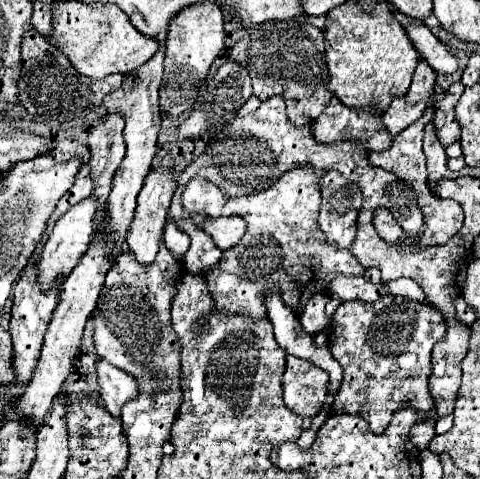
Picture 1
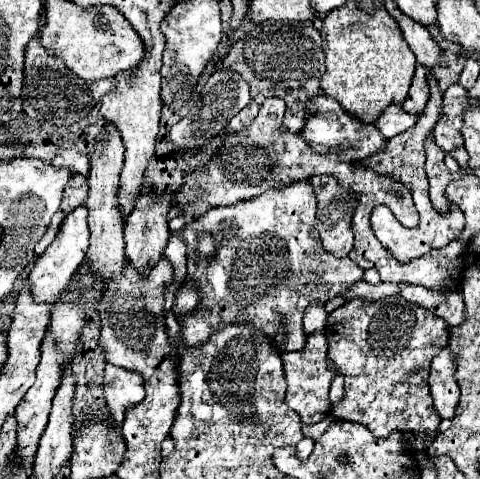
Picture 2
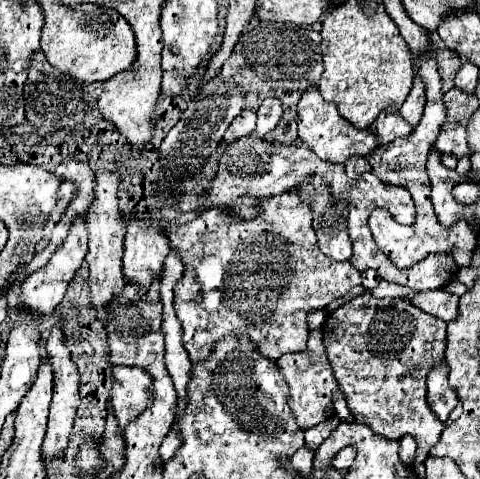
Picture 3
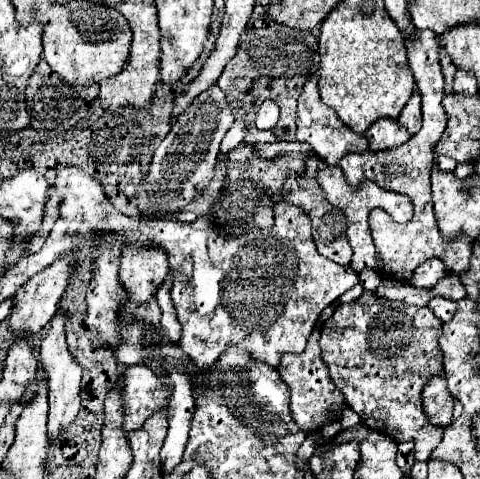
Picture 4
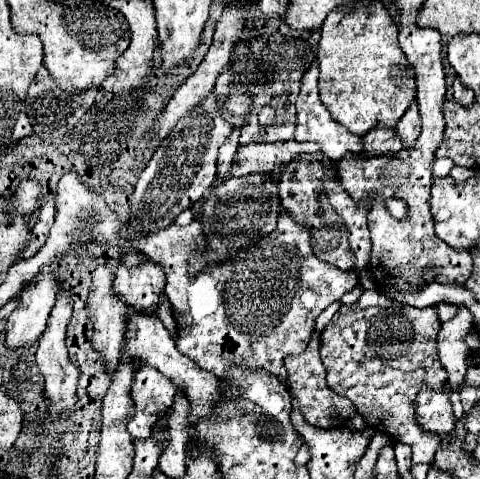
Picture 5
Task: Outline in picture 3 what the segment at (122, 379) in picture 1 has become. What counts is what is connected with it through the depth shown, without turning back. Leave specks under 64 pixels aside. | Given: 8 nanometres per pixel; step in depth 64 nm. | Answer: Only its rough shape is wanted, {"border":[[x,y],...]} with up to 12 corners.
{"border":[[114,366],[110,404],[124,428],[152,402],[142,368]]}

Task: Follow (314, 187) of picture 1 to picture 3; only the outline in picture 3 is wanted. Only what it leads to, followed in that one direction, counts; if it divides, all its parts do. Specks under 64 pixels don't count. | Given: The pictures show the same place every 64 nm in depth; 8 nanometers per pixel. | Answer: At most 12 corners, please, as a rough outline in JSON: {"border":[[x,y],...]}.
{"border":[[290,190],[254,218],[160,222],[184,256],[174,308],[192,362],[248,332],[300,352],[306,314],[360,272],[320,252]]}

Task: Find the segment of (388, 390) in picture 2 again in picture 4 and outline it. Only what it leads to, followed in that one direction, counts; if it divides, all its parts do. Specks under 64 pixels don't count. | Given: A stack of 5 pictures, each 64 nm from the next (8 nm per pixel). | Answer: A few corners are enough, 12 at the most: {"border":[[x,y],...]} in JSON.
{"border":[[370,294],[322,324],[322,360],[368,428],[428,460],[442,320]]}

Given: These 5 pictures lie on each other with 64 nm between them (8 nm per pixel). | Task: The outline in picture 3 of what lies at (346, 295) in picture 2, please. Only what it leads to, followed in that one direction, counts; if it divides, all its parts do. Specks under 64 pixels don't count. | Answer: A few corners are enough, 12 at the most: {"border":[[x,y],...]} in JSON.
{"border":[[384,280],[376,288],[364,290],[374,298],[404,298],[416,294],[400,284]]}

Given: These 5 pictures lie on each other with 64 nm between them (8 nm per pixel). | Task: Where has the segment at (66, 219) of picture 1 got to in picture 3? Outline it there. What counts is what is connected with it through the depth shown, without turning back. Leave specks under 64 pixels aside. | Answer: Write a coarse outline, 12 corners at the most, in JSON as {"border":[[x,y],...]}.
{"border":[[84,216],[48,264],[22,282],[20,304],[52,314],[88,252]]}

